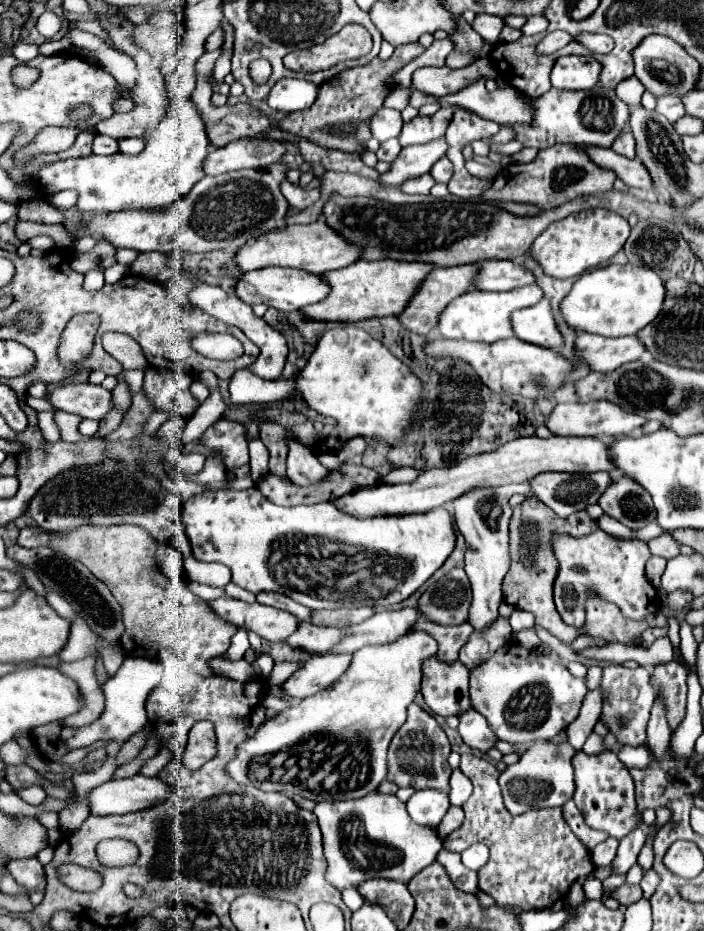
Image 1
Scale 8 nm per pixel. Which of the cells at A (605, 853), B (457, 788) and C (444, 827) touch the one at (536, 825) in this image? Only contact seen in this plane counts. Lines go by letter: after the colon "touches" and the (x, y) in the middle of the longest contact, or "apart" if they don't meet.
A: touches (591, 859)
B: touches (471, 783)
C: touches (459, 826)

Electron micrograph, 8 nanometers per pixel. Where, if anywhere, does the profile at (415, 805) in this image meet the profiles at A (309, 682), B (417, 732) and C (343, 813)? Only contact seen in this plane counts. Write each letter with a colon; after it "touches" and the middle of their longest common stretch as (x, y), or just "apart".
A: apart
B: touches (433, 787)
C: touches (415, 821)

